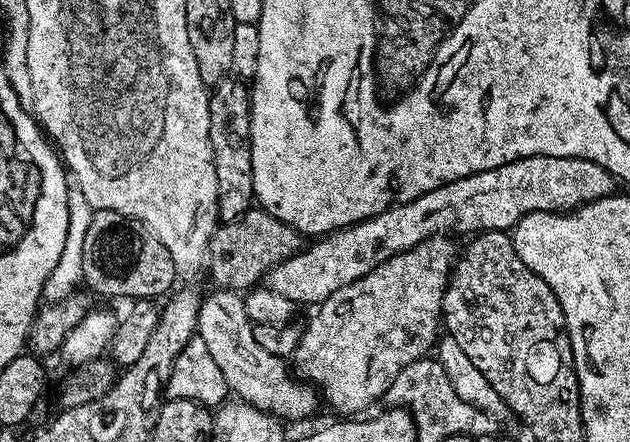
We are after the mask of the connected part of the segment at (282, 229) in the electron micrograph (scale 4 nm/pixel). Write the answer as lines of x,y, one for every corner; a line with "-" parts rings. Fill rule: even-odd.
251,208
239,220
221,222
211,236
208,252
207,274
221,288
248,292
258,285
283,260
303,248
302,235
295,228
283,224
266,210

